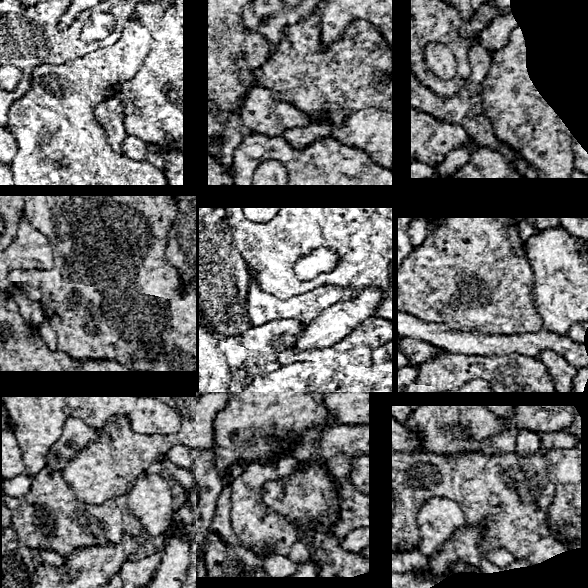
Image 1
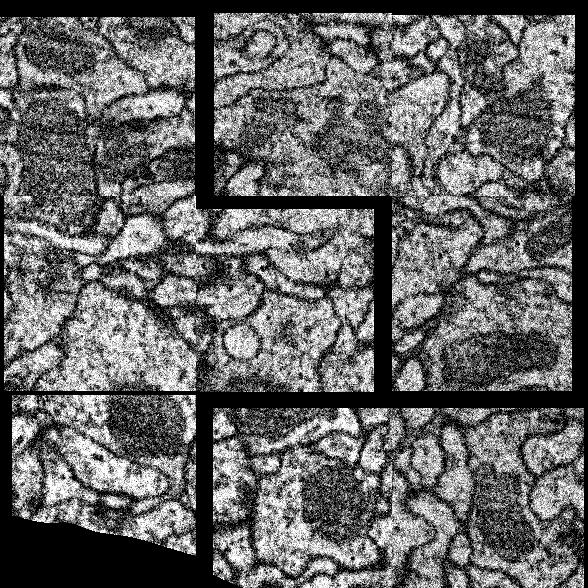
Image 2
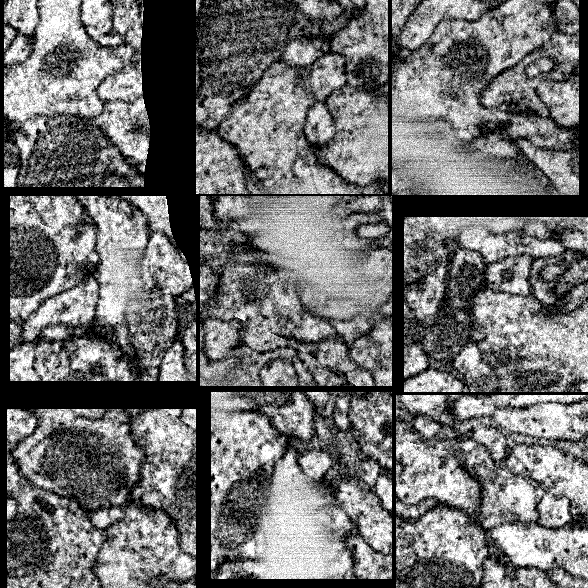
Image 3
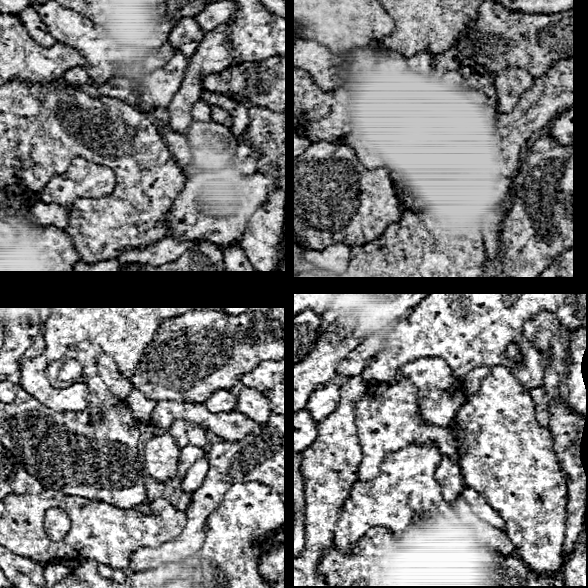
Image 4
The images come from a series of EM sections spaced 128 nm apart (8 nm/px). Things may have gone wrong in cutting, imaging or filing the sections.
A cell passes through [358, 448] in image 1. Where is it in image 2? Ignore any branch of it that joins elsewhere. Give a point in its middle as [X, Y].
[506, 537]

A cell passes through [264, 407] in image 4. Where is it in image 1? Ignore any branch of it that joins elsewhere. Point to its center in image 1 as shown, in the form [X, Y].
[277, 335]

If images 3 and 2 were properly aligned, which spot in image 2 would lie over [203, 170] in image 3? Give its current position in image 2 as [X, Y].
[104, 330]

